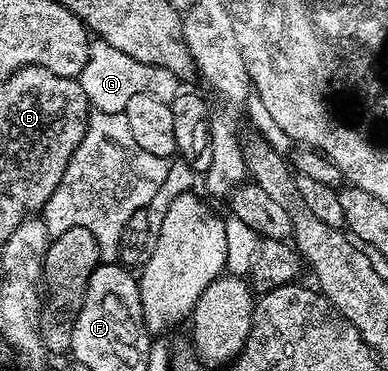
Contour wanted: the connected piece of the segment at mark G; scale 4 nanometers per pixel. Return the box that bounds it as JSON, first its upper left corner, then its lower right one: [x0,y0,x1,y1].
[77,41,181,112]

